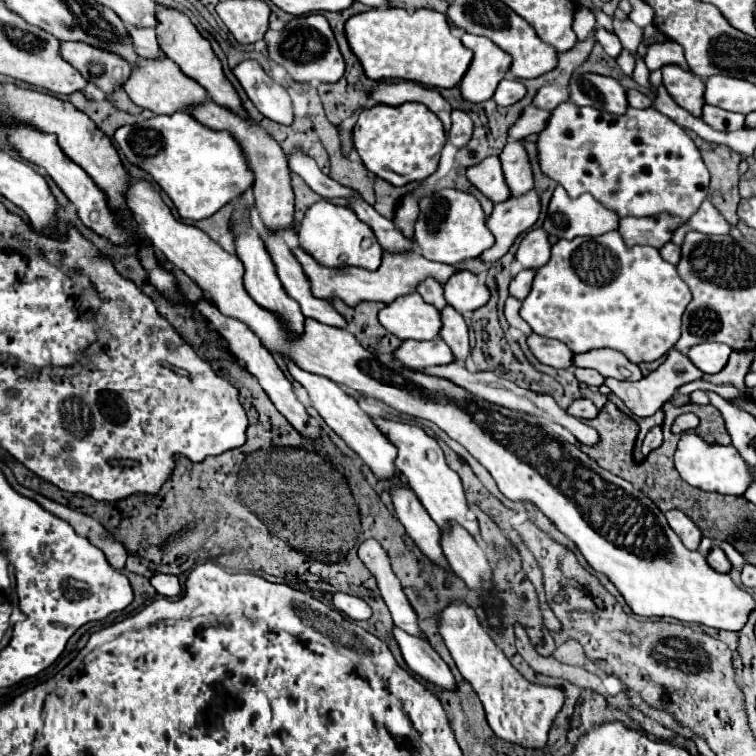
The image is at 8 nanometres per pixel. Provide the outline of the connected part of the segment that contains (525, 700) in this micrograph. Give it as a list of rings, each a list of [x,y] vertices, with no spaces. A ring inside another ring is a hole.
[[[452,601],[452,605],[438,613],[438,631],[452,653],[458,671],[480,697],[490,729],[504,741],[524,747],[544,747],[548,731],[564,705],[564,691],[524,679],[522,673],[512,667],[502,649],[498,649],[490,633],[480,625],[476,611],[464,601]]]

